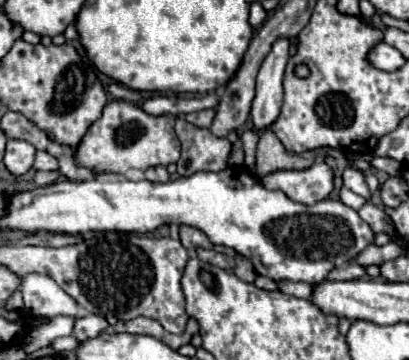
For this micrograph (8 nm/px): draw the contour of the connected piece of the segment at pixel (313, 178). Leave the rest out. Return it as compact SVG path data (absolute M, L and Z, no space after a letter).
M324 161L300 171L274 171L260 179L266 189L280 189L292 201L314 205L334 191L334 171Z

